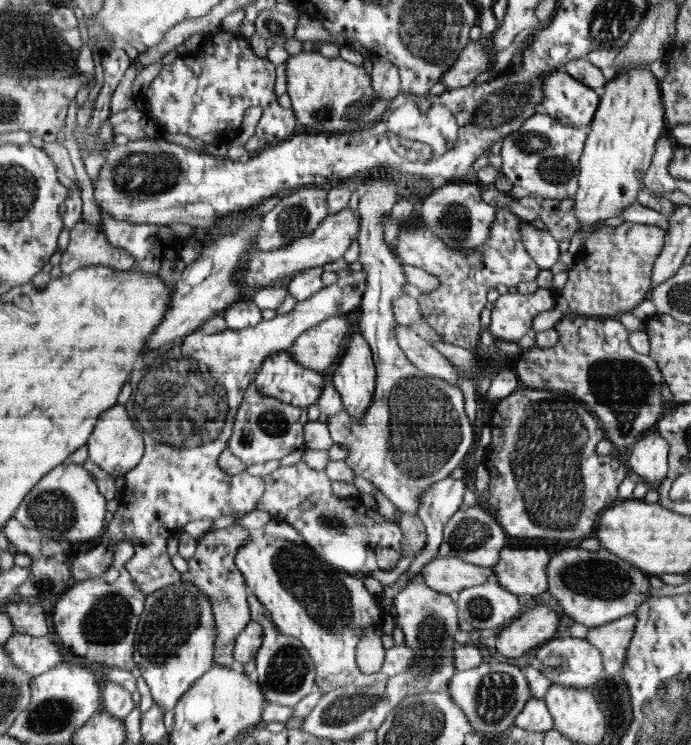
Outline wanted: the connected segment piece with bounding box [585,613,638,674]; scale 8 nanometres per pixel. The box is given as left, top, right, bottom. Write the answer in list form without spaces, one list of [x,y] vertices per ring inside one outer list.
[[[636,614],[624,615],[618,620],[592,627],[585,638],[602,652],[602,664],[606,674],[620,672],[626,660],[626,651],[636,627]]]

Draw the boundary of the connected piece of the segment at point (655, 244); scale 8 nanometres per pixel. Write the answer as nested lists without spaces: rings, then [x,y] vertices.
[[[624,221],[619,226],[600,225],[584,243],[574,266],[567,272],[568,279],[561,292],[568,302],[569,314],[594,318],[617,318],[618,315],[632,310],[648,297],[652,288],[652,268],[662,253],[666,231],[651,224],[638,224]]]

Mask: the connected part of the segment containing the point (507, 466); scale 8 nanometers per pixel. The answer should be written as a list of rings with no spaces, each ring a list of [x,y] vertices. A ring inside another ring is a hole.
[[[526,388],[514,391],[497,402],[492,402],[490,410],[487,413],[487,419],[487,424],[490,426],[490,432],[492,433],[492,441],[483,457],[484,465],[490,473],[490,483],[487,490],[490,495],[488,504],[490,504],[492,516],[503,526],[508,536],[512,536],[513,538],[558,540],[558,542],[564,542],[565,540],[568,540],[568,542],[570,540],[582,541],[593,538],[594,534],[598,531],[601,513],[606,511],[606,508],[610,508],[610,506],[616,505],[619,502],[618,488],[625,477],[628,476],[628,469],[626,467],[618,464],[611,457],[600,457],[596,453],[596,444],[605,438],[605,431],[599,425],[597,418],[570,393]]]

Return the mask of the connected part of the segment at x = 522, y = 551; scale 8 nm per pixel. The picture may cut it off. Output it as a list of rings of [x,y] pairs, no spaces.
[[[503,548],[500,560],[492,568],[498,576],[498,585],[507,592],[519,597],[525,595],[535,598],[546,593],[548,589],[548,561],[550,553],[546,548]]]

